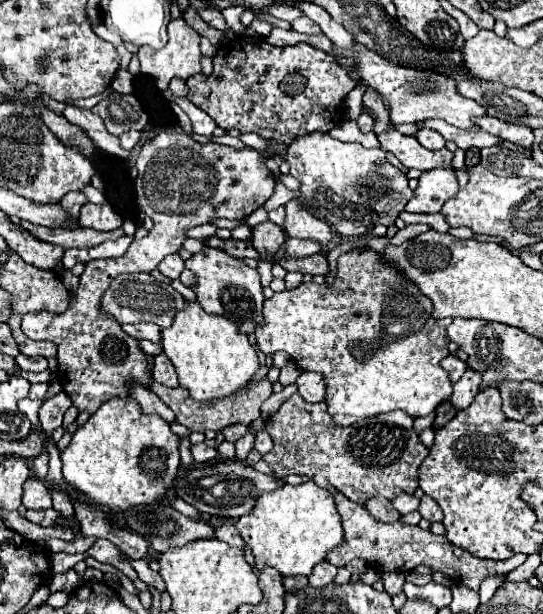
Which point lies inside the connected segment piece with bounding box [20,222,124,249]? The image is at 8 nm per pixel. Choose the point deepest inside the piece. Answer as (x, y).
(80, 238)

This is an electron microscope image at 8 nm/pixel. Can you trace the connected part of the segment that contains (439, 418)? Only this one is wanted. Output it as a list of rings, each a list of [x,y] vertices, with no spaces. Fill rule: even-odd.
[[[450,402],[440,404],[440,408],[436,408],[436,420],[434,420],[432,428],[434,428],[434,430],[442,428],[446,422],[450,422],[450,420],[452,420],[452,416],[454,416],[454,414],[456,414],[456,410],[452,408],[452,404],[450,404]]]

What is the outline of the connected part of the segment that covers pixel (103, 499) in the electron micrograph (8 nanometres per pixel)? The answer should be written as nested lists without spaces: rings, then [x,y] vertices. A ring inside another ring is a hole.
[[[112,398],[76,430],[72,442],[60,454],[62,474],[72,488],[112,512],[144,508],[158,502],[172,486],[180,470],[178,444],[180,438],[160,416],[140,412],[134,398]]]

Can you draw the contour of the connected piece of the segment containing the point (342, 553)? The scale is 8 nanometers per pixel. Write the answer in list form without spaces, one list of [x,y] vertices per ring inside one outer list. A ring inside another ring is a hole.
[[[316,476],[314,482],[326,490],[332,492],[334,500],[336,500],[336,508],[342,516],[342,526],[344,526],[344,544],[340,548],[334,548],[328,554],[328,562],[332,562],[334,566],[346,566],[350,560],[354,558],[362,558],[366,560],[369,567],[377,572],[400,572],[404,568],[404,572],[414,570],[418,564],[426,564],[432,570],[440,570],[450,578],[456,578],[460,584],[468,586],[470,590],[478,592],[480,584],[484,582],[484,578],[488,576],[496,576],[502,574],[506,576],[508,572],[512,572],[514,568],[522,565],[527,555],[519,553],[518,556],[512,556],[508,560],[484,560],[484,558],[476,558],[472,556],[468,550],[454,546],[452,542],[448,542],[446,536],[436,536],[428,530],[422,530],[418,526],[404,526],[400,520],[392,522],[392,524],[384,524],[384,522],[376,522],[370,512],[360,506],[360,504],[352,504],[346,496],[342,496],[340,492],[336,492],[334,488],[328,486],[328,482],[322,476]]]

